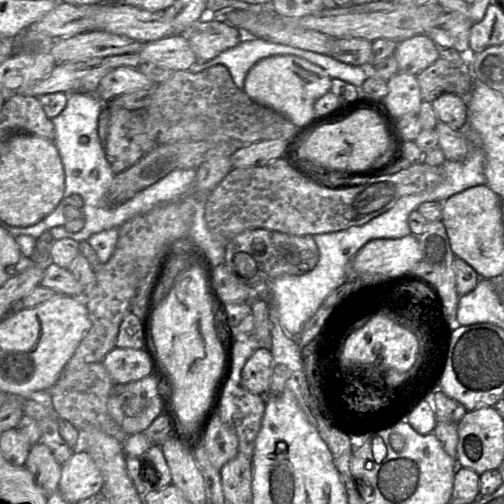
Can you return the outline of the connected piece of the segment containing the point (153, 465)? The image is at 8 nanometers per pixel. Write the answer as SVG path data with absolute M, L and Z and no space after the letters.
M161 445L151 447L139 458L140 479L149 491L161 490L172 484L171 473Z

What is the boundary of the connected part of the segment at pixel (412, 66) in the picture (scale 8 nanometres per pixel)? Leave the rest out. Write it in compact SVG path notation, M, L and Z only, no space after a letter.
M416 35L398 42L393 55L398 63L398 72L417 75L438 59L440 48L427 35Z

